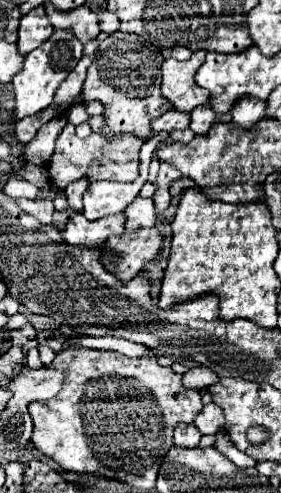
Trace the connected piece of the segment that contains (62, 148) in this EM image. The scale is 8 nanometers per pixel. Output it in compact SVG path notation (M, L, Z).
M66 123L64 131L56 139L56 149L54 155L48 163L48 173L50 181L54 183L56 189L64 191L66 185L72 181L78 181L86 177L90 183L108 179L108 181L134 181L138 177L138 151L142 147L142 141L132 137L132 135L122 135L120 139L104 139L98 133L92 133L88 139L78 139L74 133L74 125Z

